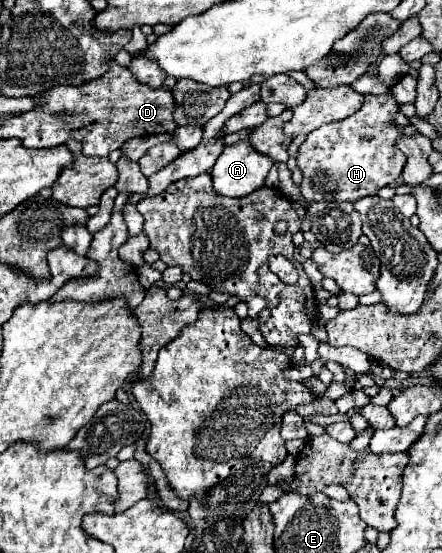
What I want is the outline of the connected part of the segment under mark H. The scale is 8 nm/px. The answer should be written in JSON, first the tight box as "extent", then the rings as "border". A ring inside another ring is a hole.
{"extent":[297,90,407,202],"border":[[[387,90],[381,96],[367,94],[363,106],[349,118],[327,124],[317,128],[315,132],[307,134],[307,140],[301,144],[299,154],[297,154],[297,164],[303,172],[303,182],[301,182],[301,194],[307,202],[317,202],[317,200],[359,200],[363,196],[373,196],[377,194],[379,188],[393,184],[405,166],[407,156],[399,150],[397,140],[403,138],[403,132],[397,128],[397,110],[399,104],[393,96],[391,90]]]}

